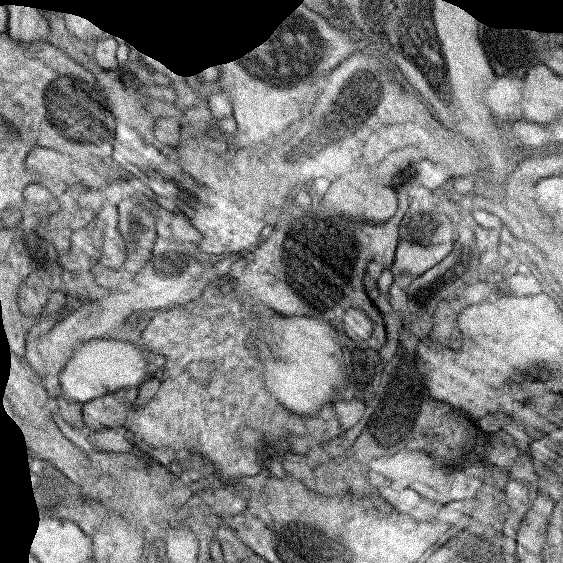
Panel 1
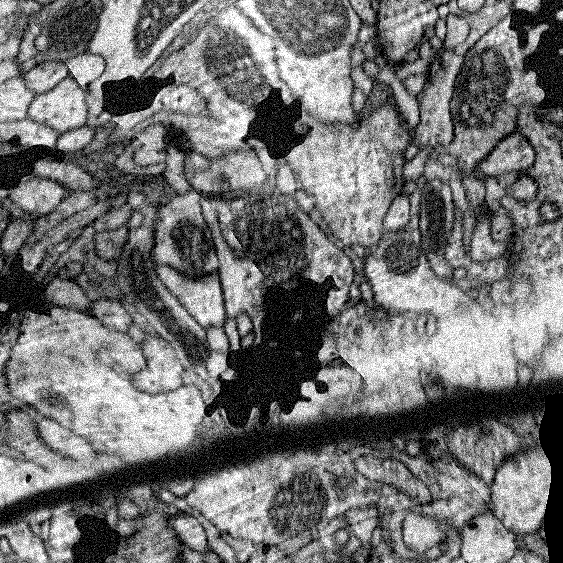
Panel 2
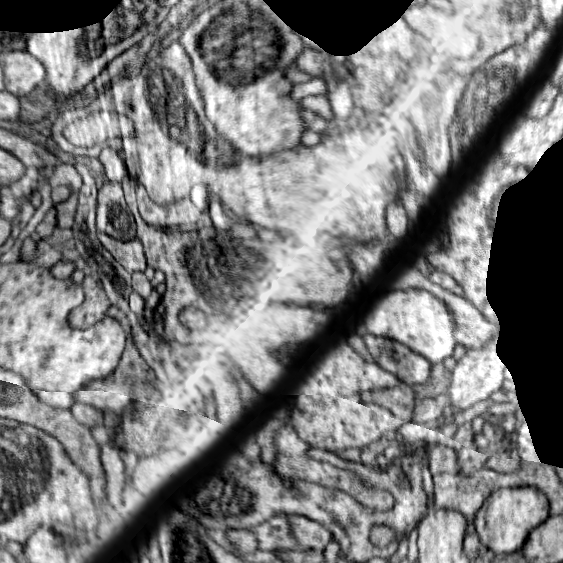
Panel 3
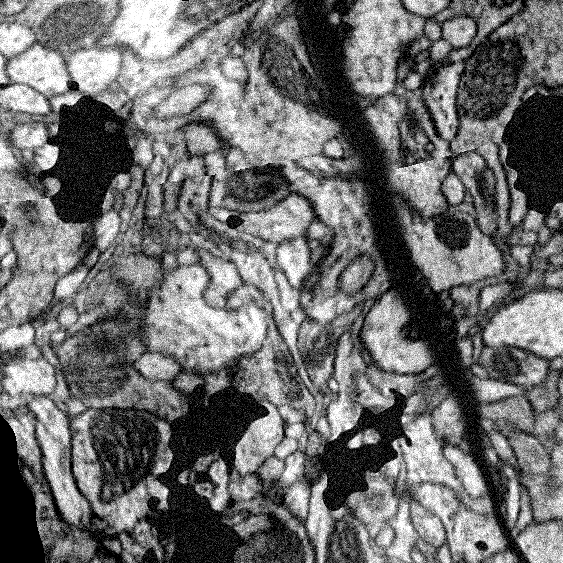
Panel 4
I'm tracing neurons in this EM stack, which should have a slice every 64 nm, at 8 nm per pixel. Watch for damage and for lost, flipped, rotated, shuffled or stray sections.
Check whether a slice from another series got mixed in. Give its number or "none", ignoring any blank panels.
none

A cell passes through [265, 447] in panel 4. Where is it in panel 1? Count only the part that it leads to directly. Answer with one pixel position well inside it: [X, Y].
[414, 467]

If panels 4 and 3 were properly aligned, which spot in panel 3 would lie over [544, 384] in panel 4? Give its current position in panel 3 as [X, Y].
[425, 382]

